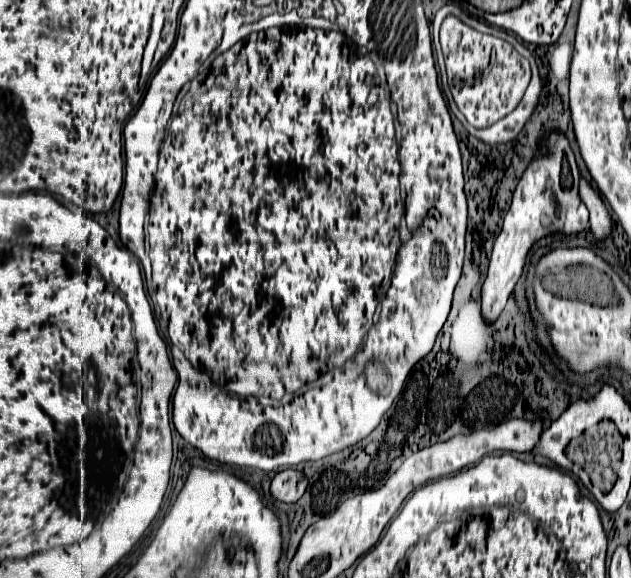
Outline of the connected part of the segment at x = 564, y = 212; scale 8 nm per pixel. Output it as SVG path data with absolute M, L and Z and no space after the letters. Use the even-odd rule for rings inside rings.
M551 133L547 137L547 155L531 161L531 165L523 173L513 193L513 203L503 219L503 229L495 239L487 279L481 289L481 311L485 323L495 323L497 317L501 315L517 279L523 273L525 255L533 245L533 241L537 241L541 235L547 235L551 231L563 231L567 235L579 233L589 225L589 211L577 193L579 175L573 173L575 179L571 179L571 183L567 181L563 183L563 159L565 159L565 145L561 143L563 139L565 137L559 133ZM557 209L559 209L559 217L557 217Z

